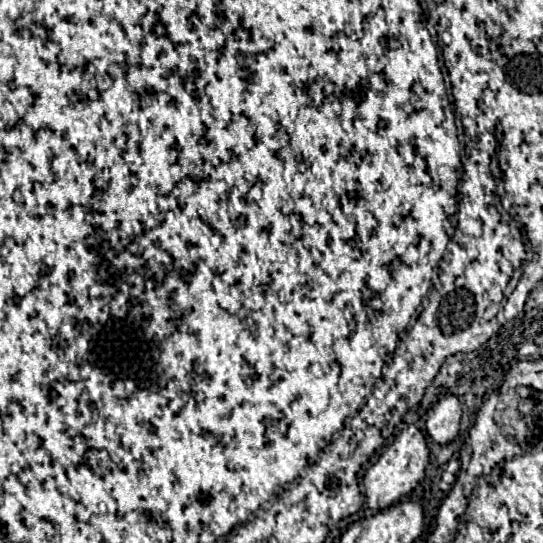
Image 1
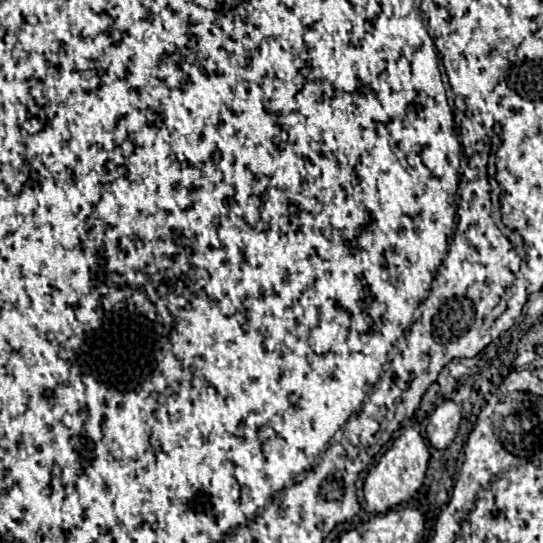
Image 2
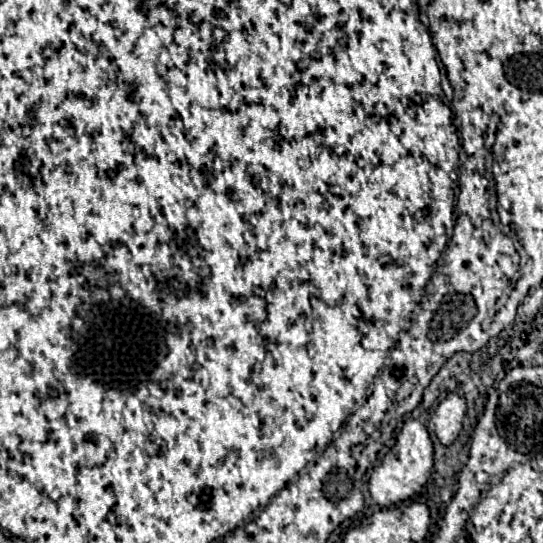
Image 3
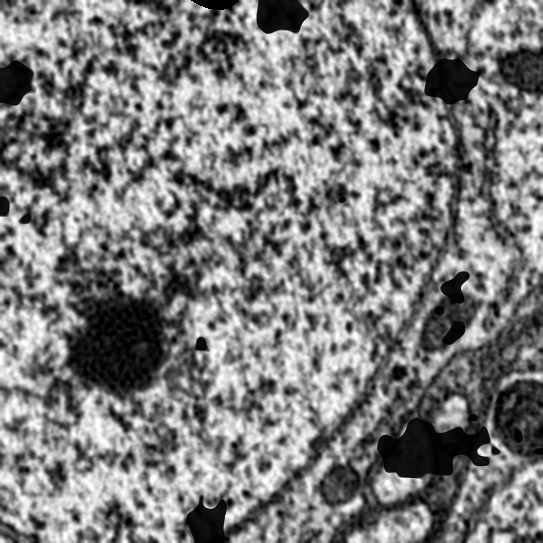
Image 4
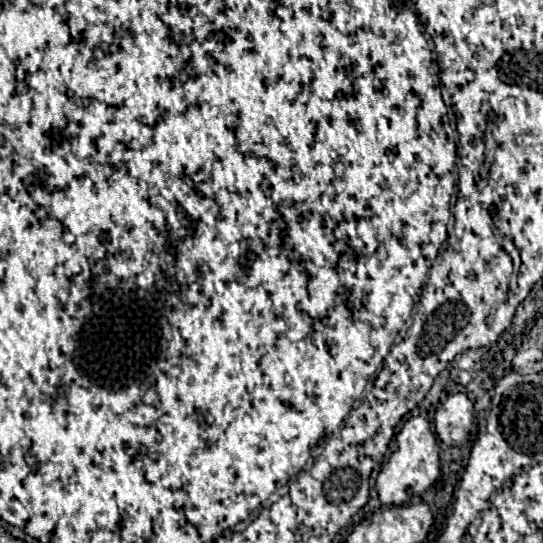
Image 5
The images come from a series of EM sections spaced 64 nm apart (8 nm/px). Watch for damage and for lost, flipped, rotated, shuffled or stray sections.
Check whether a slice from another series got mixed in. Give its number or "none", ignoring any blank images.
none

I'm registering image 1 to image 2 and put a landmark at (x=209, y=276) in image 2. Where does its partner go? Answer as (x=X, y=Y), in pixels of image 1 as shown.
(x=210, y=273)

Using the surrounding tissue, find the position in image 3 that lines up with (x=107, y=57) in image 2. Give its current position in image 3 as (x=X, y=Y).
(x=106, y=55)

